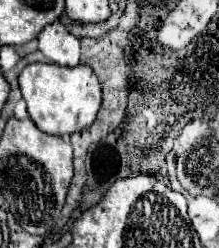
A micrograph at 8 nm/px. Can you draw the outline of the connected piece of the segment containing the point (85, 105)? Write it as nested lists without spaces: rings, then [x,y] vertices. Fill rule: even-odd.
[[[34,62],[20,72],[18,84],[22,98],[28,104],[28,114],[32,122],[46,134],[64,136],[88,128],[94,122],[102,104],[100,82],[86,64],[70,68],[70,66]]]

